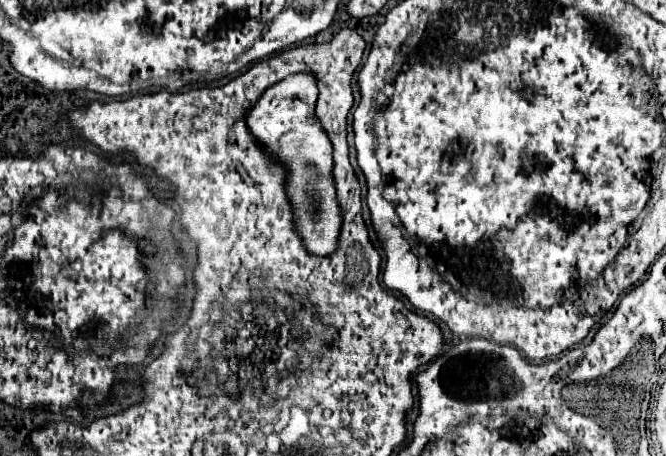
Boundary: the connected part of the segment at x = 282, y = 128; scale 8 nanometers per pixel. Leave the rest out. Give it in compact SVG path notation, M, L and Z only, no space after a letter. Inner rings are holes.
M313 73L289 75L283 81L265 89L265 93L259 97L259 101L249 107L245 123L247 123L249 133L261 145L261 149L265 149L265 155L269 159L279 161L281 167L287 169L285 171L285 193L293 207L293 227L301 235L303 247L315 257L329 257L337 251L343 213L341 213L341 205L337 201L337 193L335 193L335 185L333 185L333 145L315 115L317 95L319 95L317 77Z

